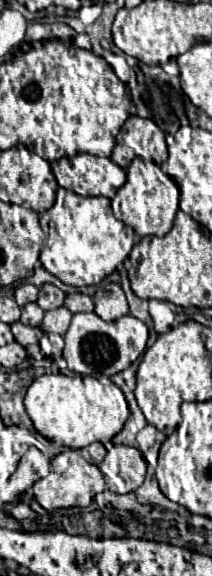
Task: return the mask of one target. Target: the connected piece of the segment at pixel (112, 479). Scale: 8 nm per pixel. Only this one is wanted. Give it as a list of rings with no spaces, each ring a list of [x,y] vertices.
[[[108,444],[106,450],[108,454],[98,464],[98,468],[104,474],[108,490],[114,494],[128,494],[142,486],[146,476],[146,460],[142,452],[124,444]]]

